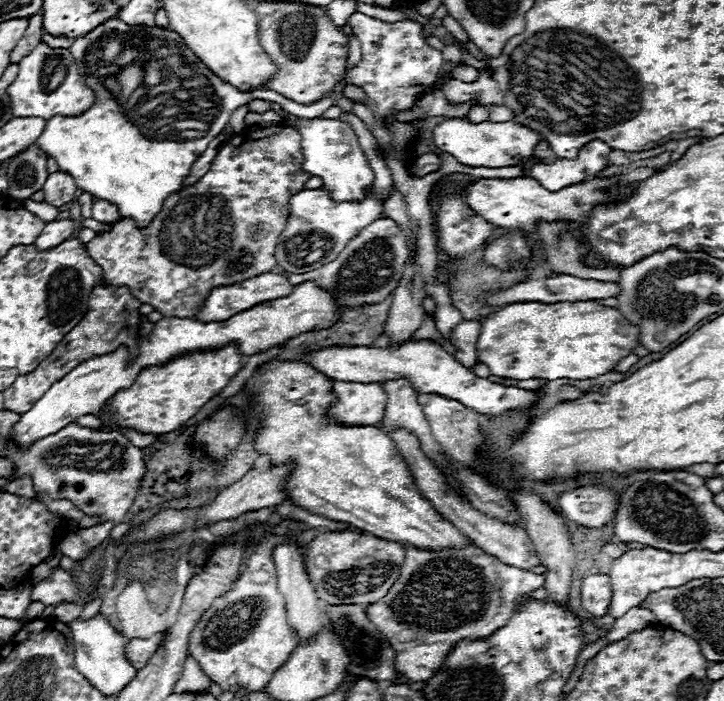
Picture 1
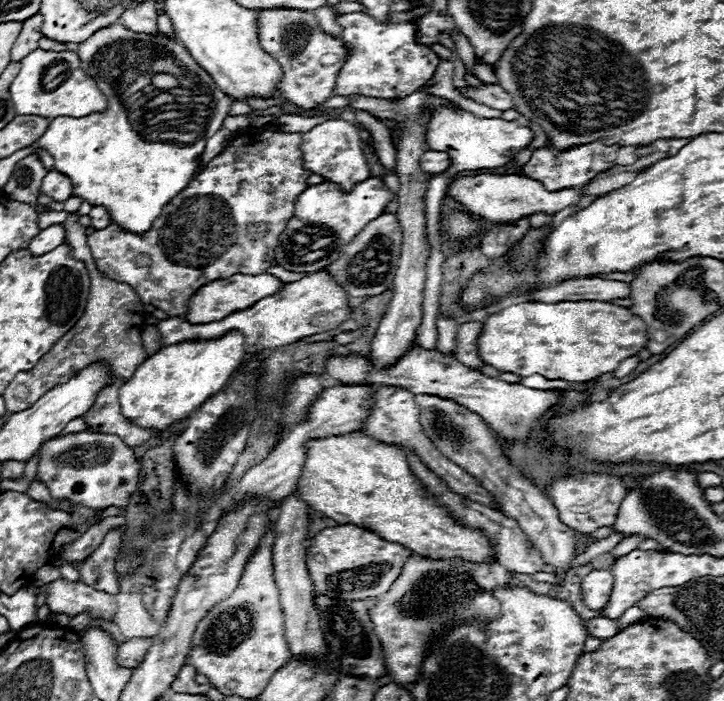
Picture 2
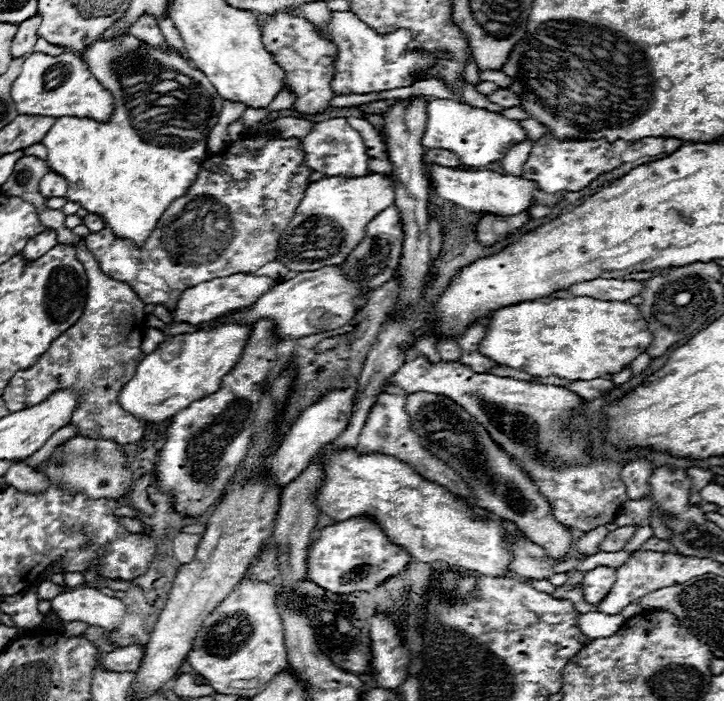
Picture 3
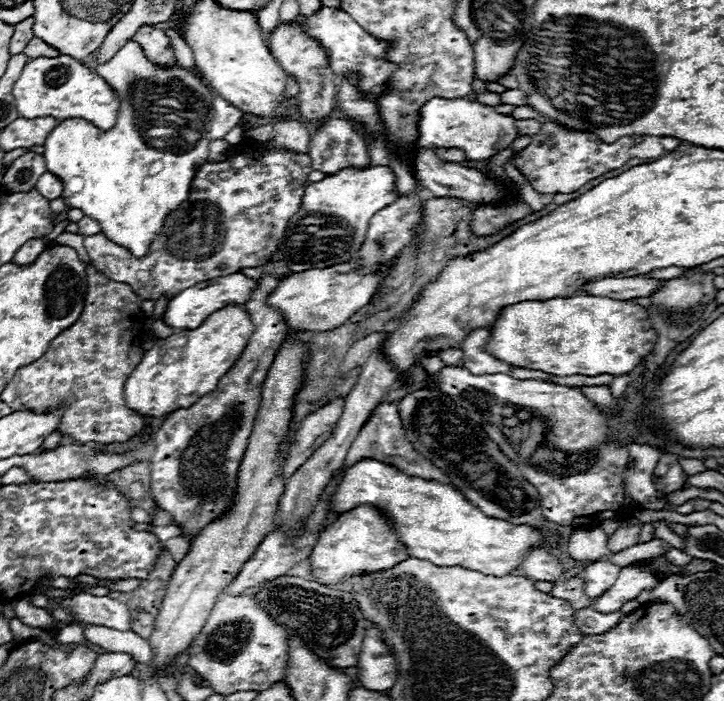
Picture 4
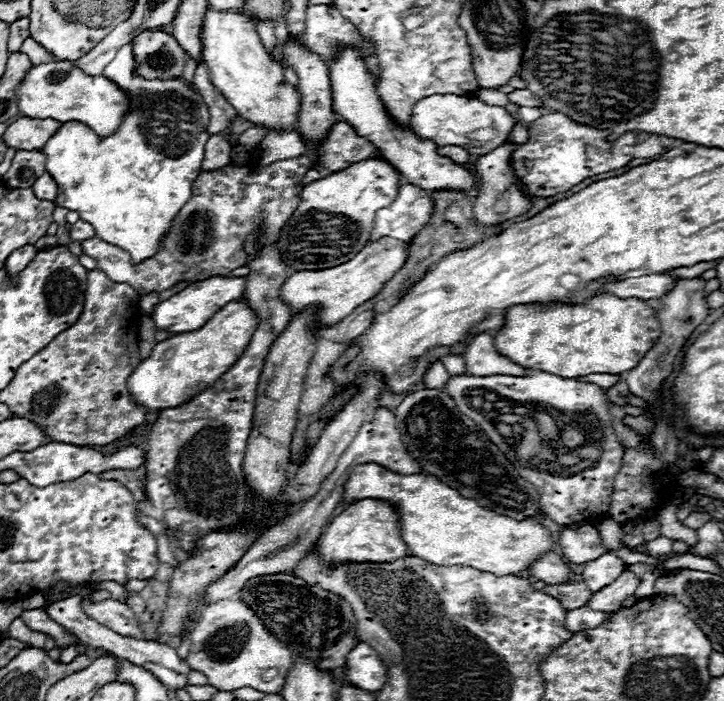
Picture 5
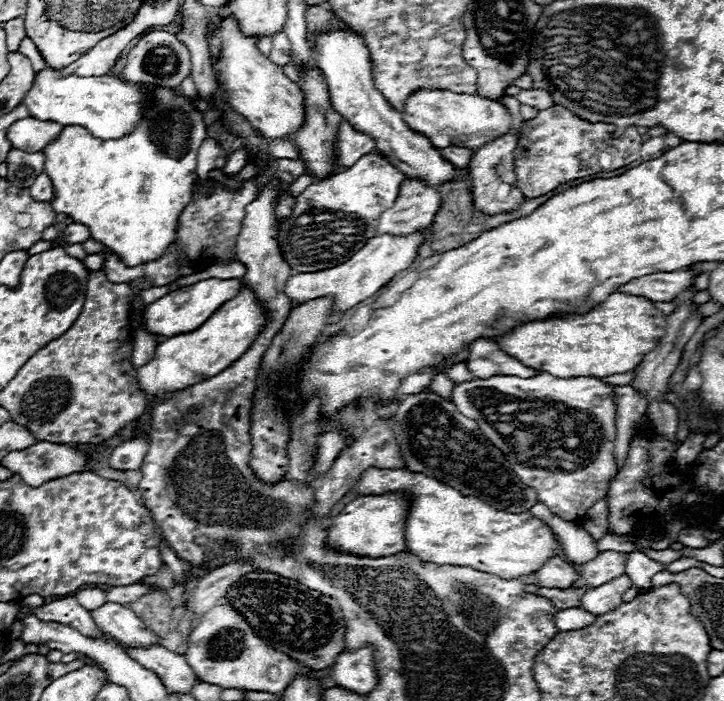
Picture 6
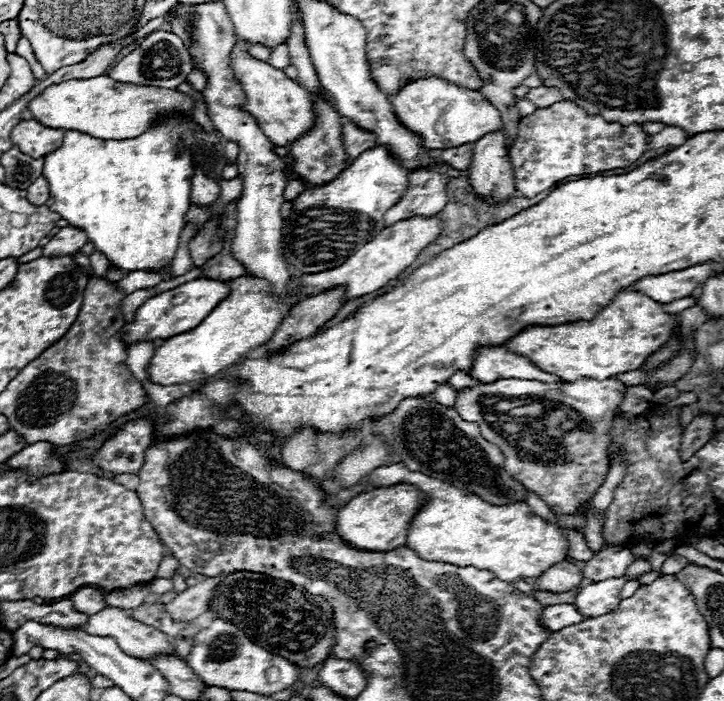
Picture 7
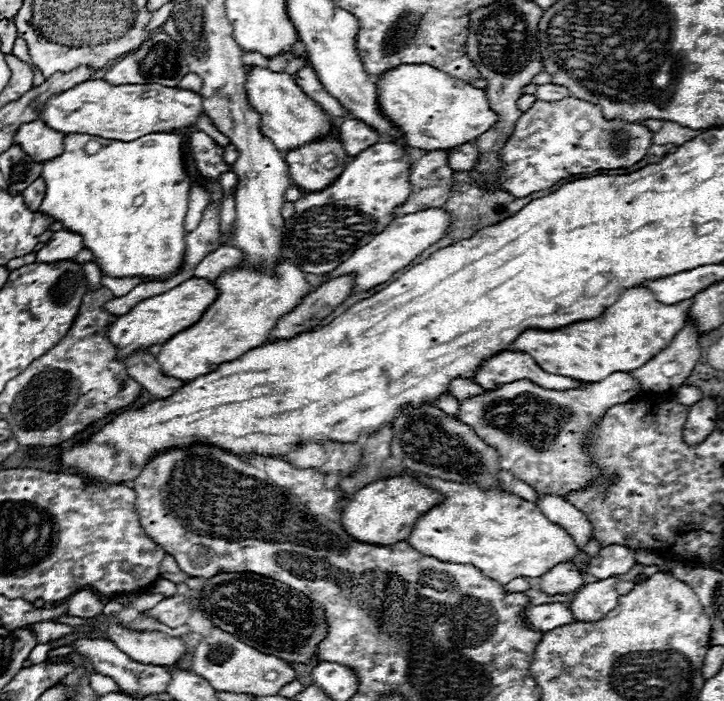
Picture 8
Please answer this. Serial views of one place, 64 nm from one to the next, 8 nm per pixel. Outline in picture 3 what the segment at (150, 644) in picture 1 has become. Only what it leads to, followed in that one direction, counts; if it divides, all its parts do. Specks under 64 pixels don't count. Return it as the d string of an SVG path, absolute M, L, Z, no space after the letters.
M128 646L128 648L116 648L100 658L100 664L108 668L108 672L136 672L142 662L142 648Z

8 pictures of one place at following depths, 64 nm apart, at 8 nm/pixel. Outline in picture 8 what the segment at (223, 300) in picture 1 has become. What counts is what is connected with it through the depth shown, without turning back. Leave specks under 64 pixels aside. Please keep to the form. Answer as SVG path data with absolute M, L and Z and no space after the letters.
M190 278L190 280L182 282L180 286L164 292L164 294L158 294L158 296L152 296L152 298L146 298L146 300L138 302L128 314L118 316L106 332L108 340L118 350L116 358L126 360L134 352L142 352L142 350L148 350L154 344L168 342L174 334L178 334L178 332L190 328L192 324L196 324L202 318L202 314L206 312L206 308L216 300L216 296L218 296L218 290L210 284L210 280Z

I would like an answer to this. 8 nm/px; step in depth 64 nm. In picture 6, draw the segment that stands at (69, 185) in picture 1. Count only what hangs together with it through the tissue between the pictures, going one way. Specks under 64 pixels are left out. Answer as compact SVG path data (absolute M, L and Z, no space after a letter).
M40 174L28 190L36 202L50 202L54 198L54 186L46 174Z

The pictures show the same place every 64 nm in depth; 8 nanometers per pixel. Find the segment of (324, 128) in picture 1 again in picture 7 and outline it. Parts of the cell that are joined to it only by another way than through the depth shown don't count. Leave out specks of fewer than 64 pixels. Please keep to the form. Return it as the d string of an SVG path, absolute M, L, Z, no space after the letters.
M346 122L346 124L342 124L342 144L344 144L344 152L348 156L348 162L352 162L364 150L376 146L376 134L368 132L352 122Z

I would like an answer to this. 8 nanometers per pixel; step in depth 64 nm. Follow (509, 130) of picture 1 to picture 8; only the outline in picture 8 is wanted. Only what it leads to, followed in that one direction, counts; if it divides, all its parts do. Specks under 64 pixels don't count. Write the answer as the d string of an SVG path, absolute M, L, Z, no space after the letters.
M402 64L374 80L380 112L402 132L410 148L450 150L456 144L476 140L490 130L498 116L490 110L486 92L474 88L428 64Z

